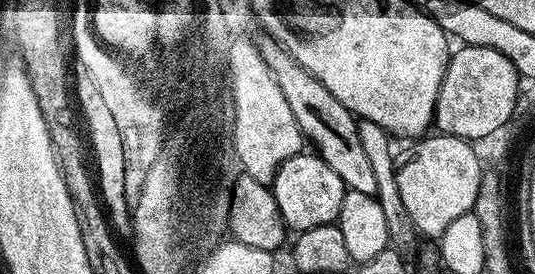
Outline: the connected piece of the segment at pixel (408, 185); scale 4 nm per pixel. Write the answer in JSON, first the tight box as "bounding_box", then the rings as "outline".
{"bounding_box":[396,133,462,237],"outline":[[[428,133],[411,144],[405,159],[399,160],[396,168],[398,181],[398,194],[402,197],[402,205],[406,205],[406,213],[415,225],[421,236],[432,235],[438,237],[446,233],[447,227],[457,217],[462,217],[460,212],[460,139],[453,135],[443,133]]]}

